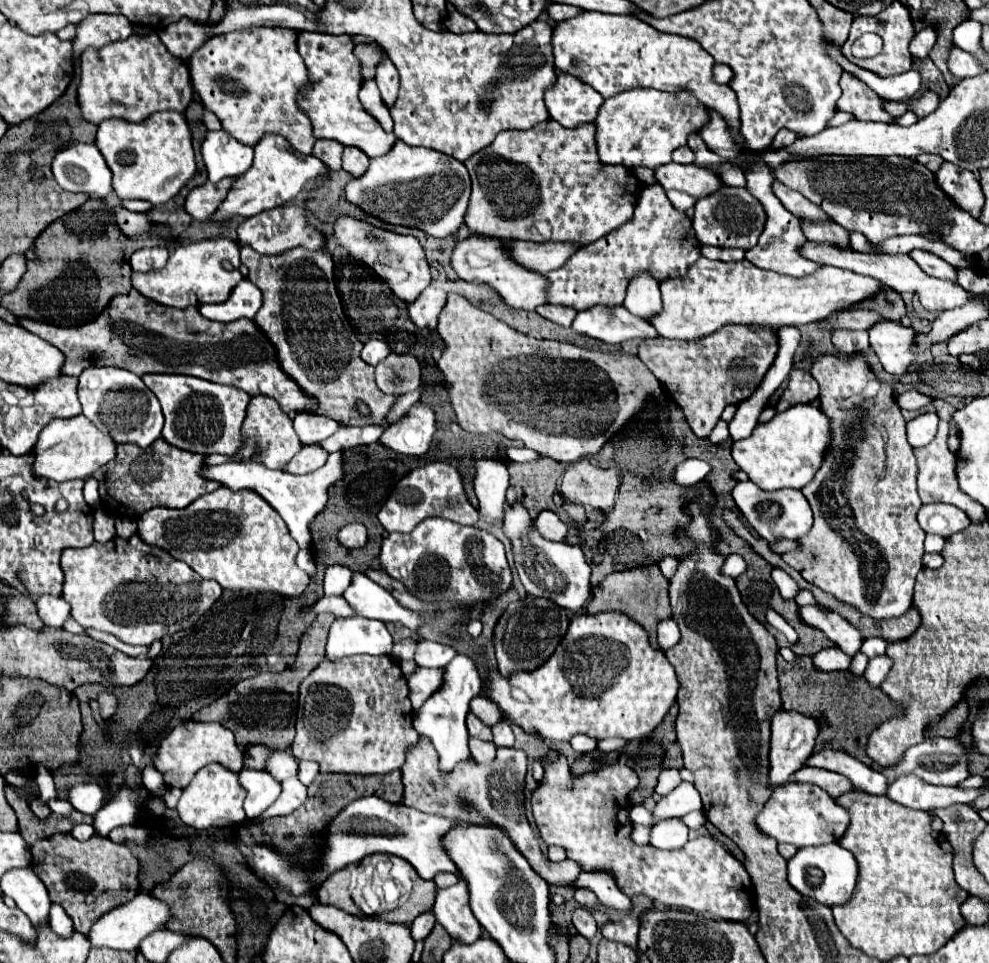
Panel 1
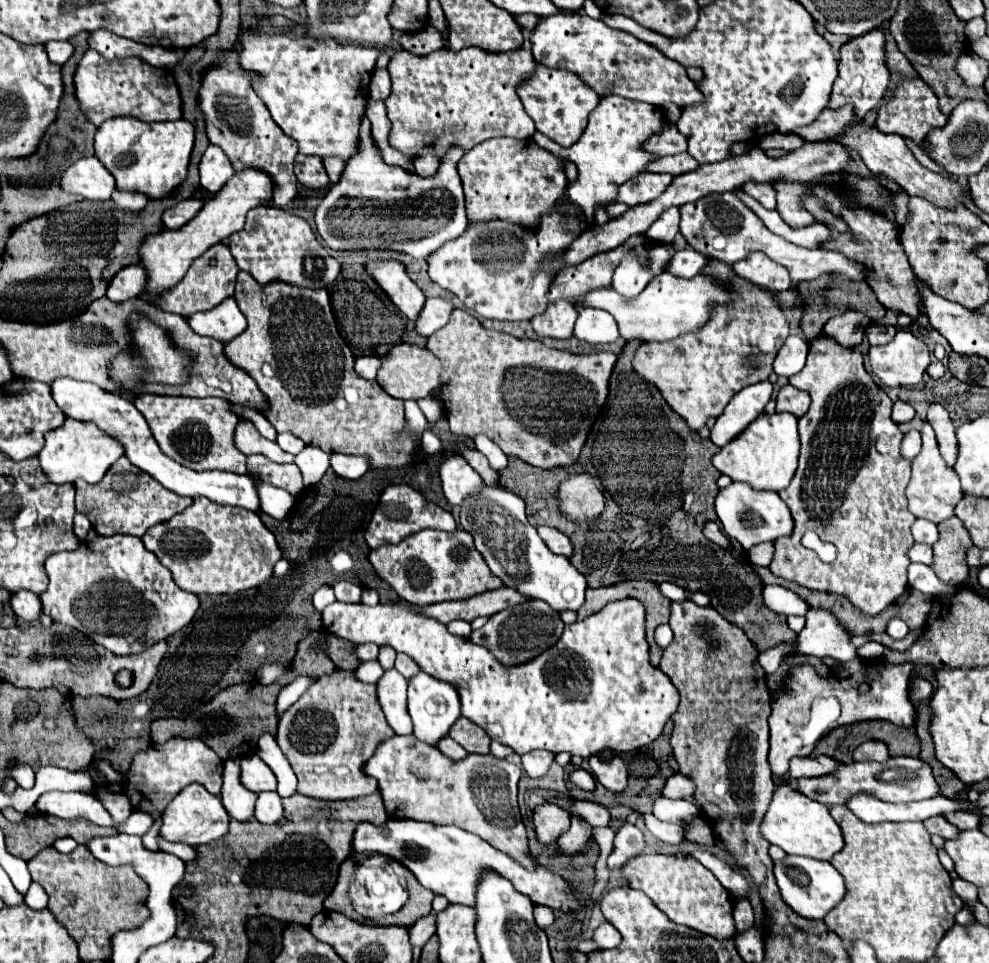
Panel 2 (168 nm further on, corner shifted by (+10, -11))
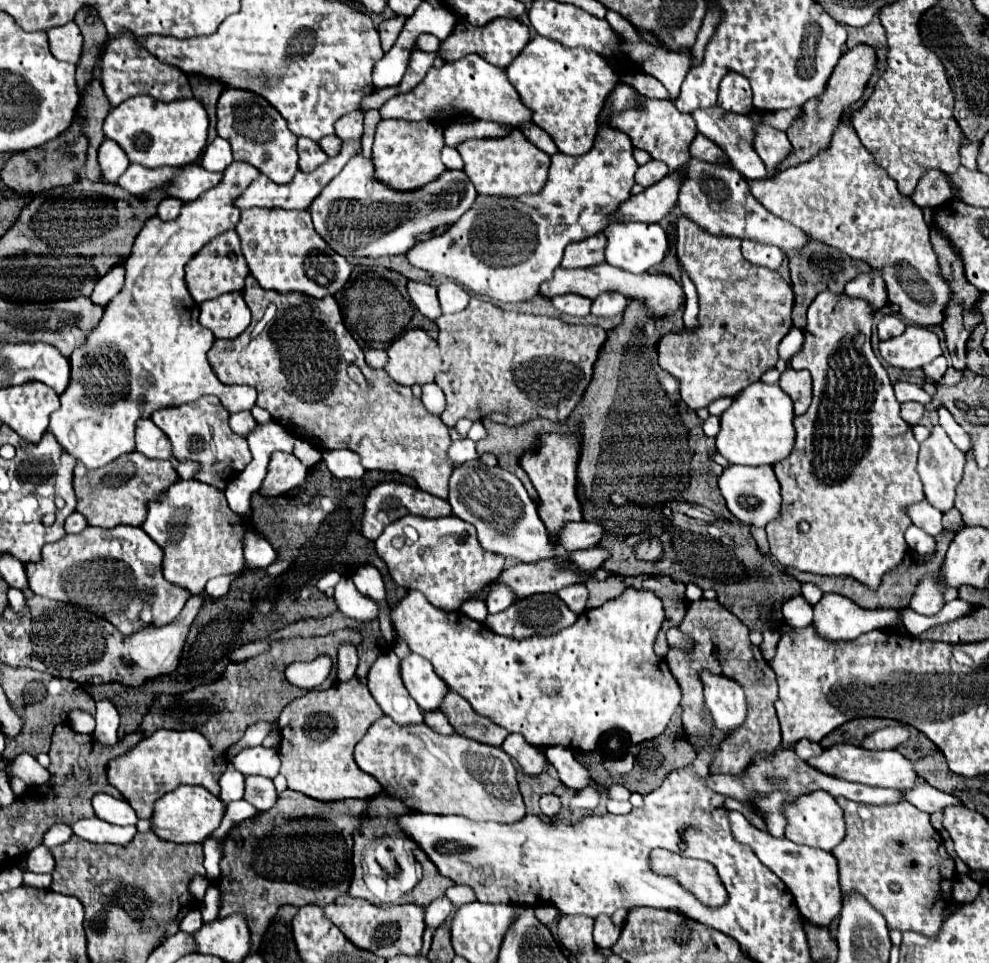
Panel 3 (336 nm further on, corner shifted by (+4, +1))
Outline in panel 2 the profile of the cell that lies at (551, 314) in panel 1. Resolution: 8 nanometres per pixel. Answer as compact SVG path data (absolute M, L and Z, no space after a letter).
M551 302L547 310L531 320L537 336L549 338L571 338L571 326L575 324L577 308L571 302Z

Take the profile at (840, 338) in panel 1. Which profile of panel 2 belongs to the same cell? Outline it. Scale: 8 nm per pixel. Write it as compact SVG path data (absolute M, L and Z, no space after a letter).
M841 314L825 324L823 334L845 348L857 348L863 342L863 326L867 322L871 320L863 318L863 314Z

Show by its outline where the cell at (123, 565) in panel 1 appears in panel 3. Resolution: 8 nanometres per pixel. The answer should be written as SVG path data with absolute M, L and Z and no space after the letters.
M117 526L111 530L105 528L85 528L81 534L65 534L59 542L45 544L41 550L39 562L25 564L27 584L39 596L47 596L59 602L73 602L91 610L93 614L113 622L121 634L129 636L147 626L165 626L169 624L185 606L187 598L191 596L187 590L165 582L161 576L161 550L159 546L141 530L133 526Z

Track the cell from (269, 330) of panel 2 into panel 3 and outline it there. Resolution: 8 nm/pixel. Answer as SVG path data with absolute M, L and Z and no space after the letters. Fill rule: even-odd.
M253 276L245 280L243 296L253 314L251 326L235 340L215 340L209 350L209 364L223 384L253 386L257 390L257 406L267 410L273 420L287 424L285 428L293 436L307 440L315 448L351 450L361 458L365 470L399 472L413 478L417 488L437 498L447 498L449 474L453 472L453 464L447 458L451 446L449 428L439 416L427 412L423 402L411 394L409 386L397 384L385 370L367 366L361 346L343 324L335 298L313 302L313 298L305 298L303 294L273 294L273 290L261 290ZM271 306L275 306L273 318L263 320ZM259 322L263 322L261 330L257 330ZM349 366L359 368L363 374L361 382L355 382L349 376Z

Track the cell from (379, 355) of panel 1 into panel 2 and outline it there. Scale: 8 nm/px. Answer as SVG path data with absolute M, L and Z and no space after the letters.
M359 356L355 360L355 372L365 380L375 380L379 366L381 366L381 358L377 356Z

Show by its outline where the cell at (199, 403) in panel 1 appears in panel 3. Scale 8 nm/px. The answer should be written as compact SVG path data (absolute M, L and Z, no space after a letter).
M205 396L205 398L199 398L197 402L181 404L177 408L169 408L169 410L159 410L157 414L153 414L151 420L171 440L173 456L177 460L193 460L199 464L199 472L195 478L199 482L225 490L229 476L243 472L243 468L251 462L249 446L243 436L235 434L229 428L229 424L227 424L229 412L221 406L219 398Z

